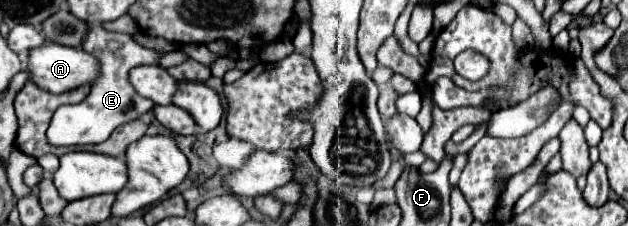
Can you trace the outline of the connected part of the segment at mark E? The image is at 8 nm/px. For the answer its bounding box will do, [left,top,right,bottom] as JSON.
[46,26,160,146]

